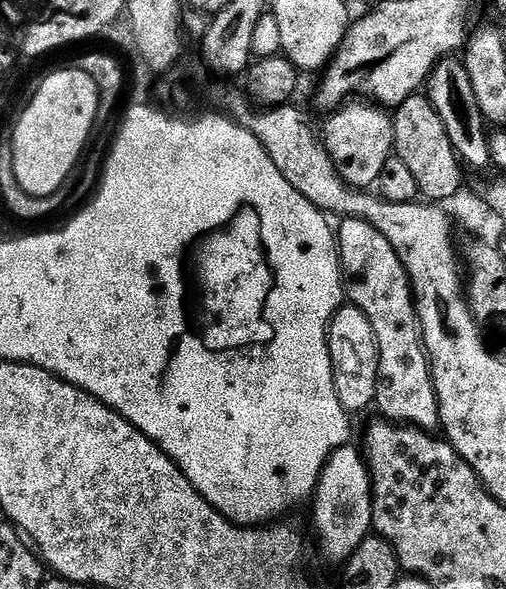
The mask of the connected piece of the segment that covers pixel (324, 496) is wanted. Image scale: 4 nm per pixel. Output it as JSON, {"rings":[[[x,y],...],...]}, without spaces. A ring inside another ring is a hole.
{"rings":[[[353,443],[336,449],[317,480],[315,490],[317,506],[313,509],[313,521],[317,524],[326,559],[338,566],[355,555],[359,543],[363,543],[373,529],[373,475],[366,454],[358,449]]]}

